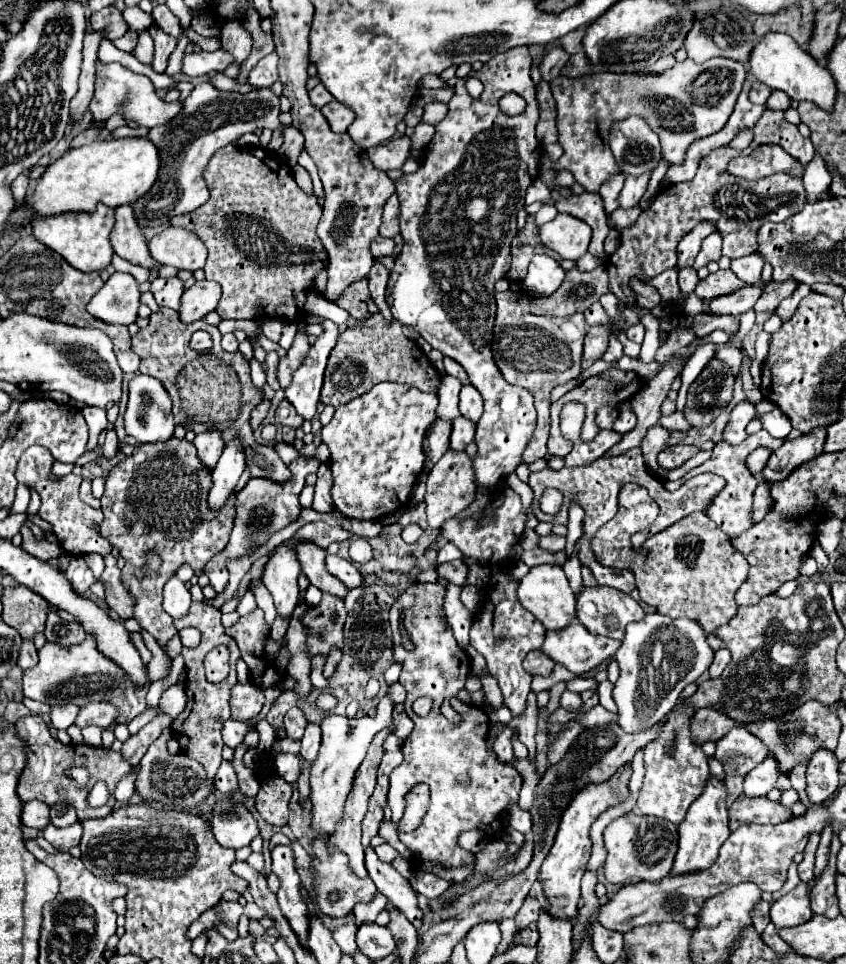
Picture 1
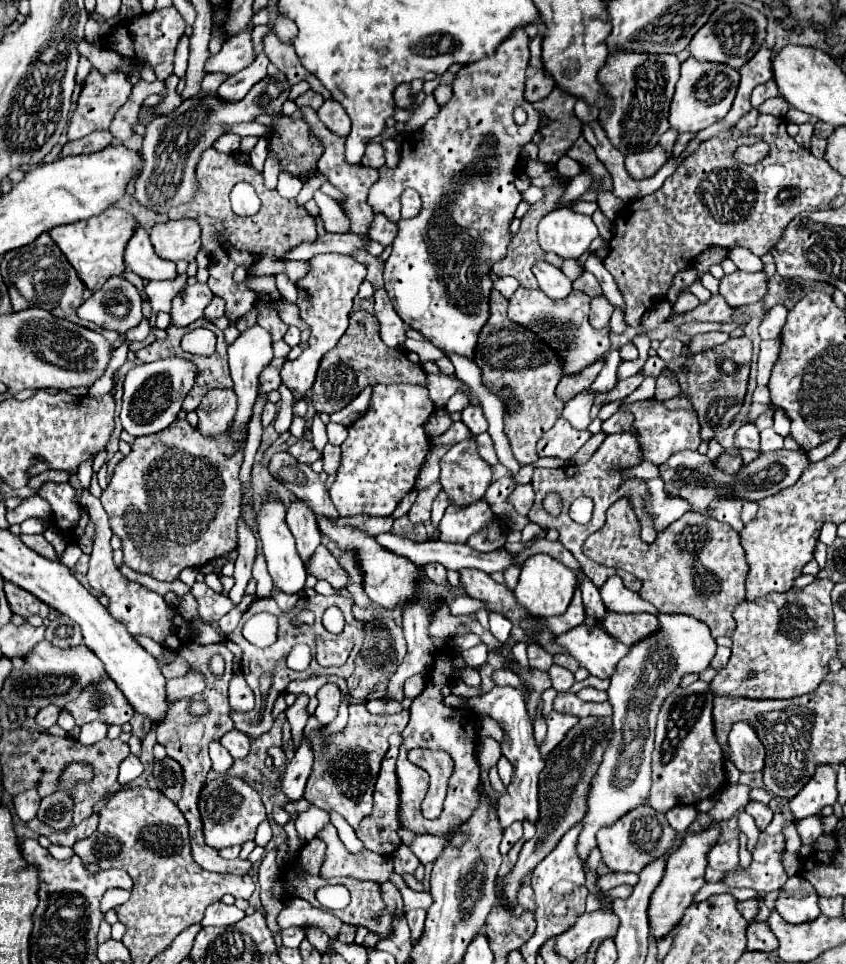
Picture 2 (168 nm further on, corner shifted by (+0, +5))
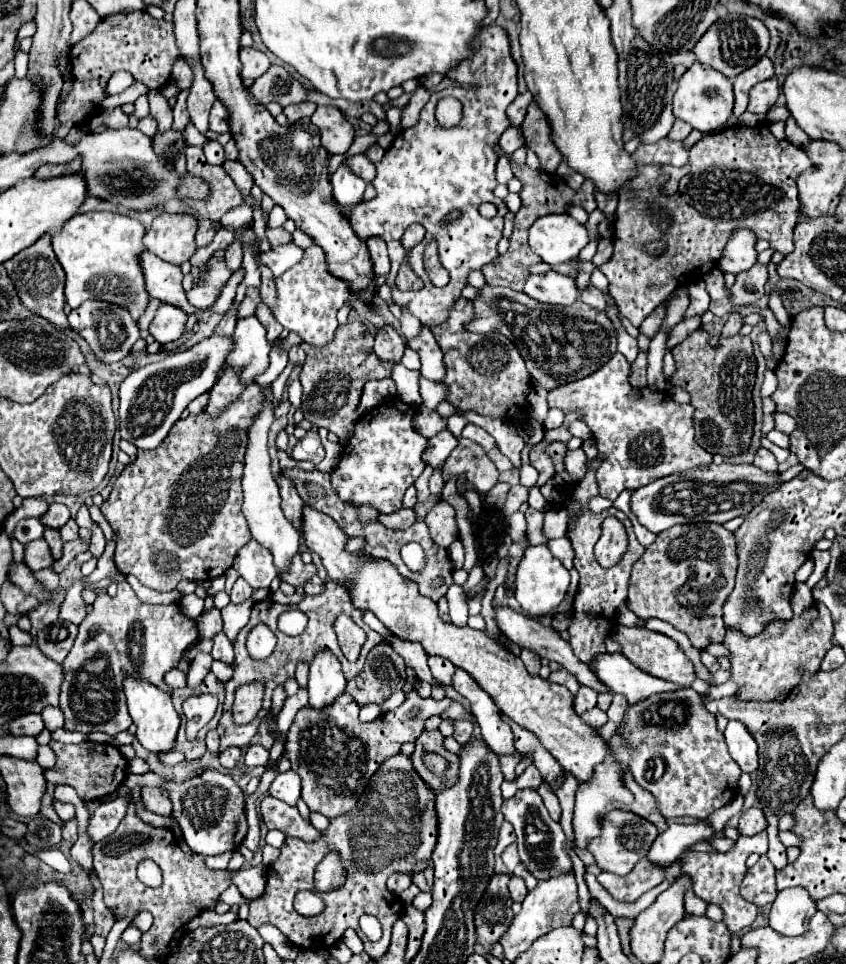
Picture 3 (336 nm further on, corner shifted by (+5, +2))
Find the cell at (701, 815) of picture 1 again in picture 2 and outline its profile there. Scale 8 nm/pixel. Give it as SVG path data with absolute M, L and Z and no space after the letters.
M713 822L697 832L689 832L683 836L681 846L667 858L665 866L665 876L655 888L649 904L649 924L651 924L651 934L661 938L671 932L671 928L681 920L685 908L693 902L695 894L699 888L705 884L705 864L707 864L707 852L713 848L713 844L719 842L721 836L721 824Z

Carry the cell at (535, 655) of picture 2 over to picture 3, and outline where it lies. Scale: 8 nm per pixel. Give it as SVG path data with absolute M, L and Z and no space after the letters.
M522 649L522 653L520 653L520 659L522 659L522 663L526 665L528 673L532 673L532 675L538 675L538 671L540 671L542 663L540 663L540 657L538 657L534 651Z

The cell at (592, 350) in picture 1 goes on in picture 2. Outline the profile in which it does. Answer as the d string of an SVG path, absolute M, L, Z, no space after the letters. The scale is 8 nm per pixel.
M605 296L593 298L591 300L591 312L589 312L589 322L595 330L609 330L609 320L613 314L613 306L609 304L609 300Z

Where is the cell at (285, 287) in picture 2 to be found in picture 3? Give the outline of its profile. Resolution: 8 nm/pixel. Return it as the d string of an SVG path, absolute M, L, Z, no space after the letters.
M286 243L286 245L272 247L266 253L260 251L258 253L258 263L266 265L274 275L282 275L290 267L294 267L302 259L302 255L304 255L304 251L300 247L296 247L294 243Z

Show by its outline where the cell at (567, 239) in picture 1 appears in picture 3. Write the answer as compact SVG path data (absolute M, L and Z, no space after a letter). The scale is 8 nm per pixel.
M552 213L538 217L528 229L528 243L532 251L548 265L560 265L578 257L580 249L590 243L584 225L566 213Z

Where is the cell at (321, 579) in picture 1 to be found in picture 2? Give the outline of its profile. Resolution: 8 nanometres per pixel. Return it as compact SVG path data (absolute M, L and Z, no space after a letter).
M301 500L293 502L287 510L287 526L297 542L297 552L301 560L307 564L315 552L315 548L321 544L321 530L317 530L317 516L313 510L303 504Z

